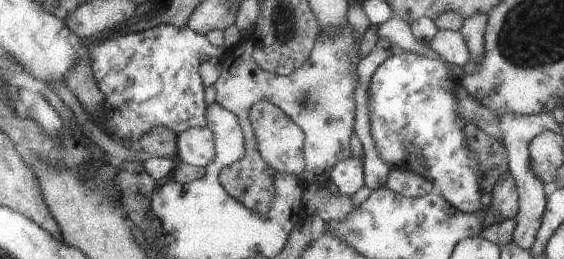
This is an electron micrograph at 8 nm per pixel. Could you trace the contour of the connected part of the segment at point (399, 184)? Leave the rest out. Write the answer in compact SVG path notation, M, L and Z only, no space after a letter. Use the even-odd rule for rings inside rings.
M405 168L390 169L386 186L405 197L425 197L433 192L434 183L422 175L410 173Z

